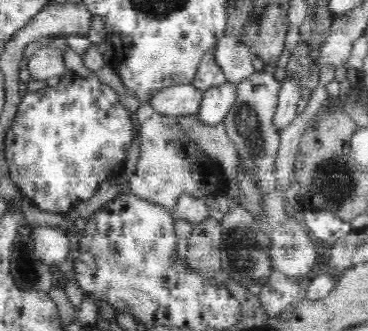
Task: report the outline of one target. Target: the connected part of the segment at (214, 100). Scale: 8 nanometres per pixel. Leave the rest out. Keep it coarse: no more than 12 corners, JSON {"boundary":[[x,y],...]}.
{"boundary":[[237,83],[203,92],[195,117],[204,126],[223,122],[236,99]]}

